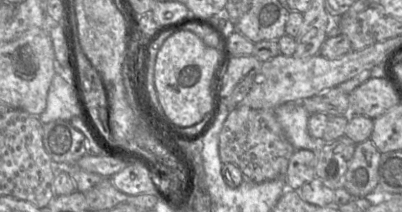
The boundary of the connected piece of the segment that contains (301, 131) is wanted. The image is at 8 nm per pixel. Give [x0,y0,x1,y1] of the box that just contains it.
[275,102,325,151]

